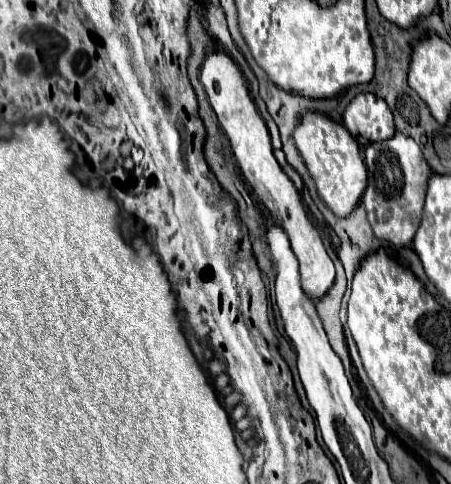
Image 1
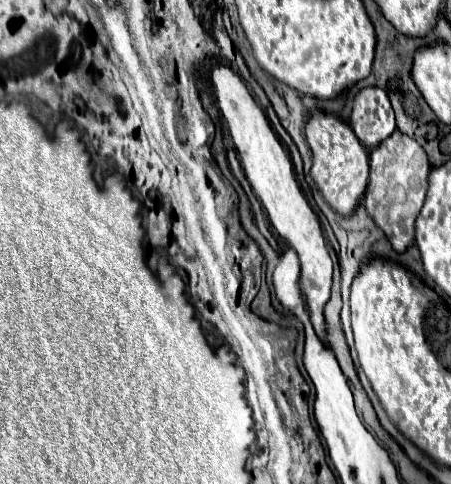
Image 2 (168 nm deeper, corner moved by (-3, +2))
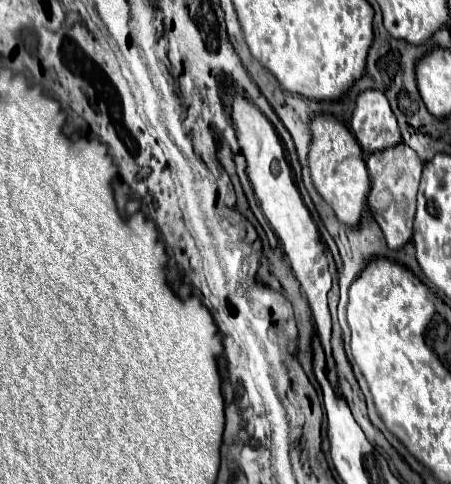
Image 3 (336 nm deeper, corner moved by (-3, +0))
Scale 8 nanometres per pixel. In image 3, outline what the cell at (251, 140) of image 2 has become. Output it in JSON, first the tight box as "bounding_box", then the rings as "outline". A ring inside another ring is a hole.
{"bounding_box":[231,89,337,385],"outline":[[[235,89],[231,91],[231,119],[235,125],[235,133],[239,139],[241,153],[247,159],[247,177],[255,189],[255,195],[259,199],[259,205],[269,219],[275,235],[279,237],[283,251],[291,263],[291,269],[301,283],[303,293],[307,295],[311,313],[317,323],[317,333],[321,337],[325,357],[327,357],[327,377],[337,385],[337,373],[335,373],[335,361],[331,355],[331,315],[327,307],[327,293],[331,289],[331,275],[329,275],[329,263],[325,259],[325,247],[321,245],[321,235],[317,231],[317,225],[313,223],[313,217],[309,209],[305,209],[305,203],[301,199],[299,189],[295,187],[291,167],[287,165],[285,151],[281,145],[281,139],[277,137],[273,125],[263,117],[263,113],[243,95]]]}

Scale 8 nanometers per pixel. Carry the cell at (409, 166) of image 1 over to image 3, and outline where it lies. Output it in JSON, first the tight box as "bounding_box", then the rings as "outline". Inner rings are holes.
{"bounding_box":[367,143,423,249],"outline":[[[397,143],[389,149],[375,151],[367,157],[367,169],[371,177],[371,193],[367,199],[369,211],[379,223],[389,249],[401,249],[413,237],[413,219],[417,207],[417,189],[421,181],[423,161],[405,143]]]}

